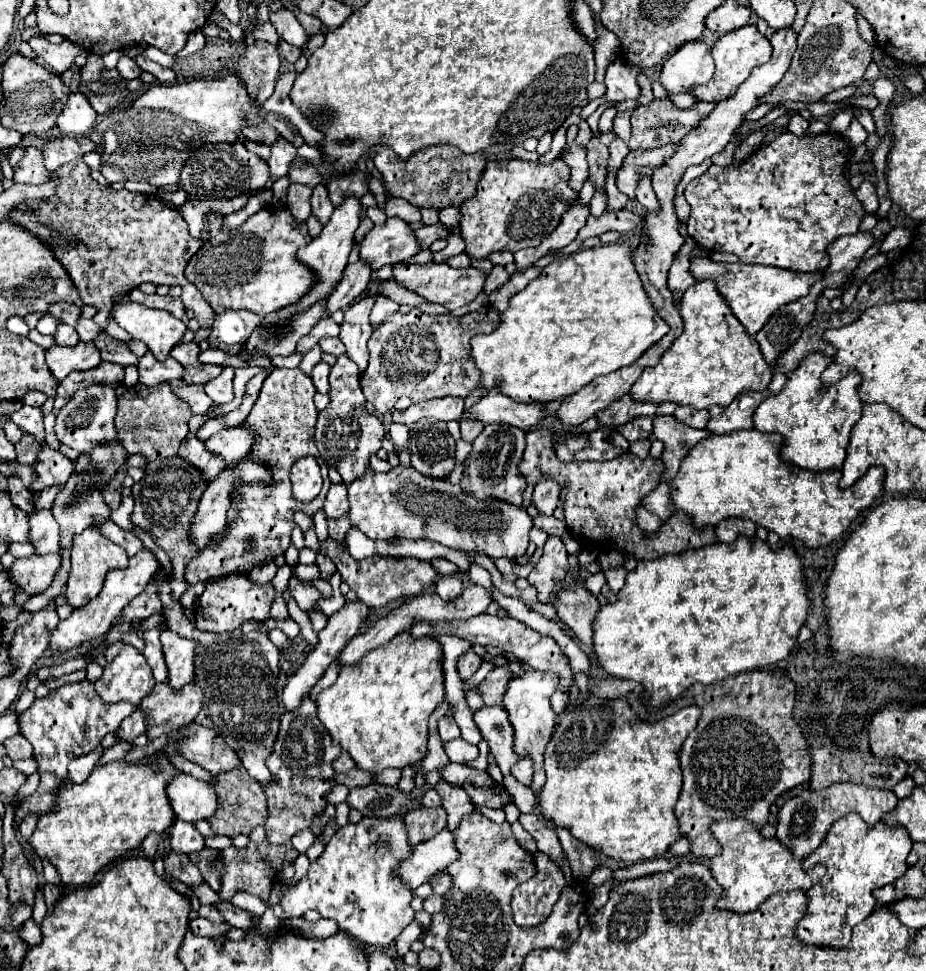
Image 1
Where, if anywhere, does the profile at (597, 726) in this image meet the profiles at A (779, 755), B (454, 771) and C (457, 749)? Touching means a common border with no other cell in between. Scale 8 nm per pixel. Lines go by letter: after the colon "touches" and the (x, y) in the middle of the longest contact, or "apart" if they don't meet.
A: touches (681, 768)
B: apart
C: apart

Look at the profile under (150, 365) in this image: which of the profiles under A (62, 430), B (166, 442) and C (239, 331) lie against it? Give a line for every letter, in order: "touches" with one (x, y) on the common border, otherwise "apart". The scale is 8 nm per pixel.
A: apart
B: touches (150, 385)
C: apart

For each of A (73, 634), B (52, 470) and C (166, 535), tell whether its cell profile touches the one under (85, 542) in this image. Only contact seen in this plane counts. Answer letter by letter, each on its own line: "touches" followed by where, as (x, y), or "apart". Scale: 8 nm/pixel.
A: touches (103, 583)
B: apart
C: apart

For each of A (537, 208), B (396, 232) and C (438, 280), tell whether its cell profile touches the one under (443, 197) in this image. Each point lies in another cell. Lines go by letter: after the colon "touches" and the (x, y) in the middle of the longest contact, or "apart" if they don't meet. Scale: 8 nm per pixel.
A: touches (476, 185)
B: apart
C: apart

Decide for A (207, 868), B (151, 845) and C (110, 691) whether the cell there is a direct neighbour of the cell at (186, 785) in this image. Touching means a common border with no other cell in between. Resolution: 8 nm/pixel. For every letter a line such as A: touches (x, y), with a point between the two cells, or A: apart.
A: apart
B: apart
C: apart

